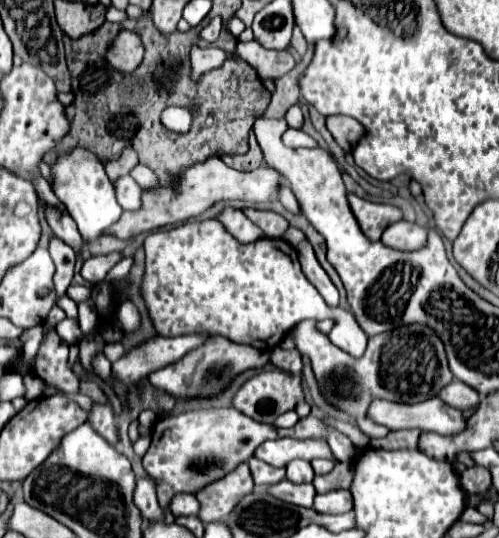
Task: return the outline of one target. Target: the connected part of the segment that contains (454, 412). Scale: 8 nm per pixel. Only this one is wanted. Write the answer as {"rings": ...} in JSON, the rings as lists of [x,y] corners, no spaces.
{"rings":[[[430,397],[422,403],[392,403],[386,399],[374,399],[368,407],[368,419],[388,429],[422,429],[440,435],[452,435],[464,429],[464,419],[458,409],[446,405],[438,397]]]}

